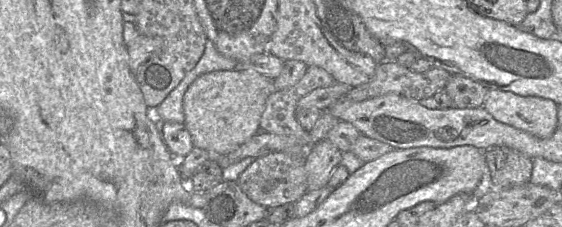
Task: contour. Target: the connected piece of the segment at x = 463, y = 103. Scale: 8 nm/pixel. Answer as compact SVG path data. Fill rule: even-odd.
M453 74L444 89L454 107L470 109L483 106L489 88L469 77Z

